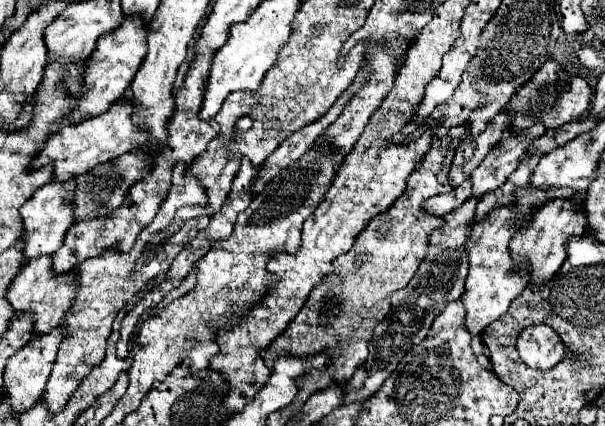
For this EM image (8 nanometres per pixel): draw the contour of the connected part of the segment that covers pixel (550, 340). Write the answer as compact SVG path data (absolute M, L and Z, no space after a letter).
M529 325L517 339L521 359L535 369L549 369L557 363L557 351L567 351L565 343L547 325Z

